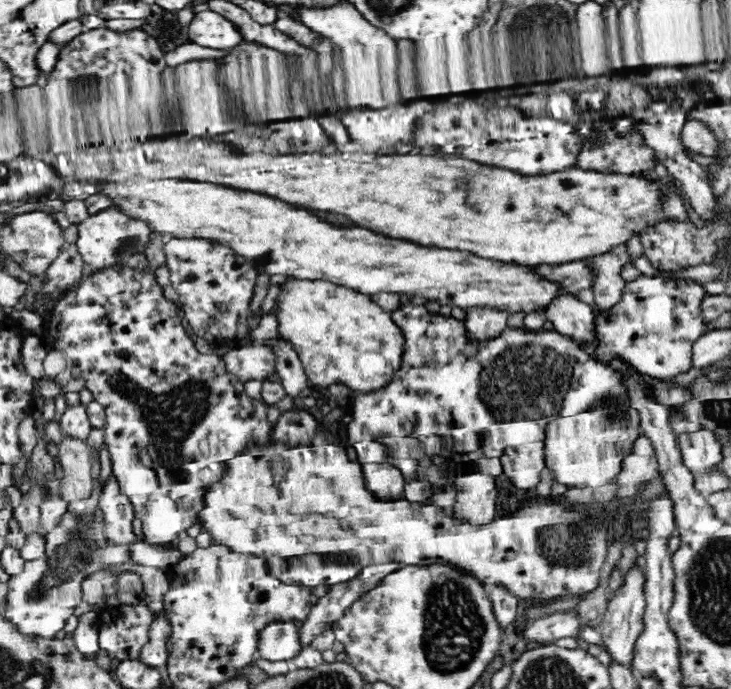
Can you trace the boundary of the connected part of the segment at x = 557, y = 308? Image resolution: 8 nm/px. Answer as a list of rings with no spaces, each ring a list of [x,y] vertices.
[[[558,294],[546,304],[544,312],[554,324],[554,330],[580,340],[592,334],[592,308],[572,294]]]

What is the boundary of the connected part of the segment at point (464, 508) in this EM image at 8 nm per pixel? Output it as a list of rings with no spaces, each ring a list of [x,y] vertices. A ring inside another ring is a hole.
[[[477,469],[474,474],[458,476],[455,487],[455,514],[470,518],[471,522],[488,522],[496,514],[496,480],[484,470]]]

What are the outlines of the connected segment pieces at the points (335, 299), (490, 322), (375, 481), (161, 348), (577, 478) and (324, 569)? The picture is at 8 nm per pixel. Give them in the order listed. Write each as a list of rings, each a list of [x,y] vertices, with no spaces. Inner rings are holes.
[[[286,277],[284,284],[277,284],[280,293],[276,296],[271,314],[276,317],[280,340],[288,343],[292,352],[296,353],[305,368],[308,381],[312,385],[326,388],[332,384],[345,385],[355,392],[368,392],[382,387],[400,362],[404,342],[400,328],[391,319],[391,314],[380,308],[371,299],[371,295],[335,282]]]
[[[468,306],[466,309],[465,321],[467,329],[475,338],[490,338],[508,327],[510,313],[494,308],[494,306]]]
[[[390,461],[363,464],[367,486],[380,498],[395,498],[403,494],[407,480],[400,468]]]
[[[120,264],[98,270],[91,274],[74,291],[64,295],[54,304],[52,318],[48,322],[49,332],[54,340],[54,349],[64,354],[66,368],[70,371],[73,379],[84,380],[84,389],[92,392],[93,400],[100,403],[105,408],[106,422],[104,428],[104,441],[111,454],[111,463],[114,476],[117,476],[121,491],[126,493],[131,500],[135,518],[142,521],[141,538],[150,544],[161,546],[168,543],[176,543],[179,534],[188,530],[190,526],[198,521],[201,510],[206,506],[208,491],[211,491],[212,484],[220,482],[227,470],[227,462],[231,458],[236,458],[239,454],[249,451],[250,448],[267,447],[270,442],[270,430],[272,424],[268,420],[268,408],[264,401],[258,398],[250,398],[244,391],[245,382],[239,376],[232,374],[228,370],[227,362],[220,358],[215,352],[212,354],[202,354],[194,347],[194,337],[186,334],[184,318],[178,307],[164,297],[163,289],[158,285],[155,276],[150,269],[136,271],[128,266]]]
[[[604,407],[581,415],[559,415],[545,427],[545,466],[550,469],[556,482],[568,488],[607,485],[616,478],[624,456],[630,454],[634,440],[641,434],[639,412],[632,407]]]
[[[320,555],[304,557],[270,557],[267,559],[270,574],[281,582],[314,590],[325,585],[329,590],[338,584],[354,582],[362,572],[358,565],[328,564]]]

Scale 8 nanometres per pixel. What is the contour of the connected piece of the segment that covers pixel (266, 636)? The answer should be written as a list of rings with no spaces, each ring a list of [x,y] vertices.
[[[272,622],[259,632],[257,654],[274,662],[293,659],[300,649],[298,628],[292,622]]]

